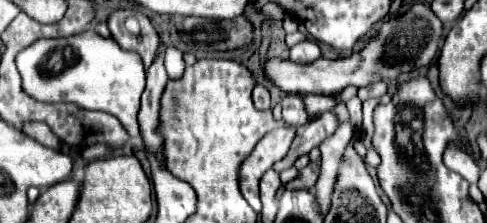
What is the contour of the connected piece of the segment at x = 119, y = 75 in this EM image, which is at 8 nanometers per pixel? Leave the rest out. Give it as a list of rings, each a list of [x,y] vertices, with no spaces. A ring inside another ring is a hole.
[[[94,30],[68,38],[42,38],[24,48],[16,58],[24,90],[40,102],[76,102],[86,110],[102,110],[116,116],[132,138],[142,142],[138,126],[140,96],[146,76],[142,58],[136,52],[124,50],[114,38],[102,38]]]

